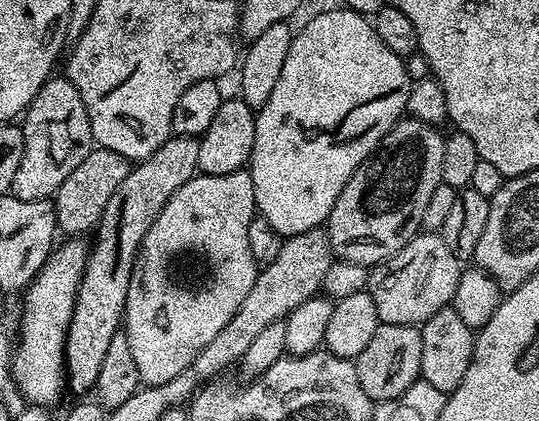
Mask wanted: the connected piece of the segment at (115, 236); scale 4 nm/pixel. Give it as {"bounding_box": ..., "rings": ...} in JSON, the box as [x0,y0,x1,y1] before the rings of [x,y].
{"bounding_box":[64,134,199,397],"rings":[[[173,134],[166,140],[162,149],[158,149],[150,157],[139,160],[129,170],[126,181],[118,185],[114,197],[110,197],[110,205],[100,218],[100,226],[91,240],[86,269],[82,273],[82,281],[78,285],[74,313],[70,317],[68,336],[64,342],[64,369],[66,387],[76,397],[93,390],[98,381],[98,369],[102,369],[102,361],[106,358],[106,348],[114,333],[121,330],[124,322],[124,306],[126,293],[130,293],[130,277],[140,254],[140,246],[158,213],[190,181],[198,174],[199,138],[190,135]]]}

